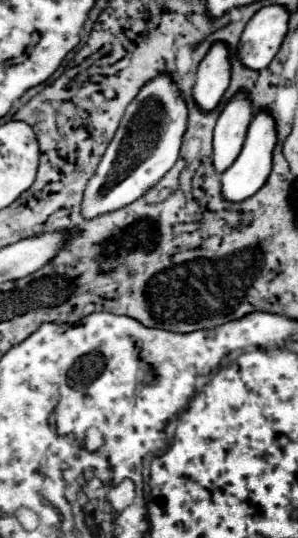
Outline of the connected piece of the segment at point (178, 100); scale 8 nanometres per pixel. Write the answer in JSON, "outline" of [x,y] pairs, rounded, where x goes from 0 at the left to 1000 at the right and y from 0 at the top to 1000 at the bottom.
{"outline":[[[567,136],[527,139],[473,162],[460,180],[433,191],[406,232],[359,273],[319,329],[292,340],[279,370],[279,400],[292,407],[406,388],[466,370],[507,351],[594,299],[614,251],[628,243],[628,191],[594,169]]]}

